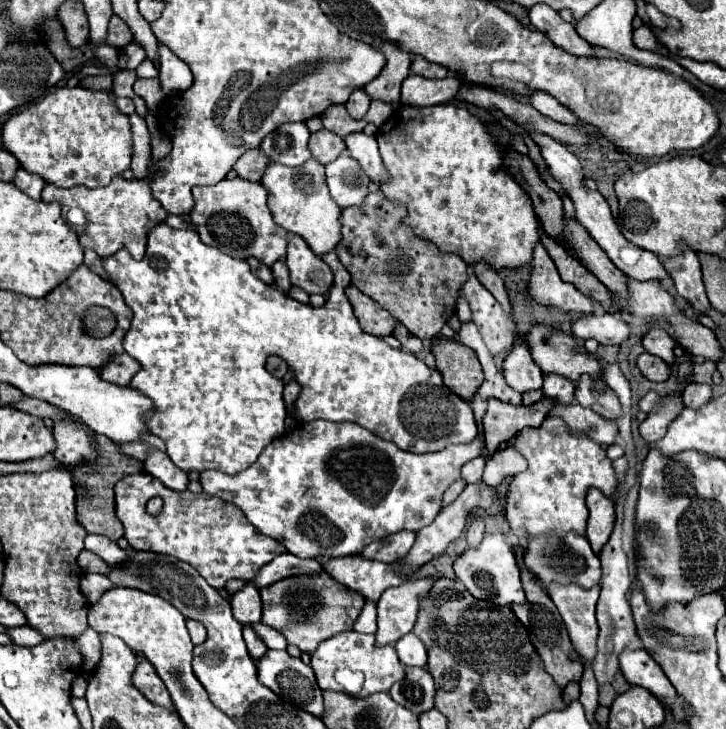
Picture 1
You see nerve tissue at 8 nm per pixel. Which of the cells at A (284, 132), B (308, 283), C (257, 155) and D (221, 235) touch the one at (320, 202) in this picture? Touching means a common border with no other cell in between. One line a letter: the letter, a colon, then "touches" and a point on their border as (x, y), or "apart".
A: touches (291, 166)
B: touches (307, 244)
C: touches (264, 171)
D: touches (270, 209)

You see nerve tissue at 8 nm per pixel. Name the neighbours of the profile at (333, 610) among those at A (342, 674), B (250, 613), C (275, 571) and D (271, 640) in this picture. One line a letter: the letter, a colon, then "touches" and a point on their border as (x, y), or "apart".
A: touches (329, 638)
B: touches (261, 604)
C: touches (292, 576)
D: touches (276, 630)

